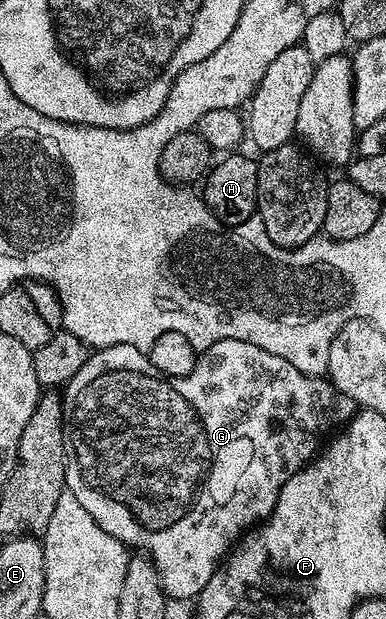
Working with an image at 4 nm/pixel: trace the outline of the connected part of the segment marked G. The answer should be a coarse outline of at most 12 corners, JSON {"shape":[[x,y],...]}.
{"shape":[[237,338],[62,389],[66,491],[194,601],[357,411]]}

